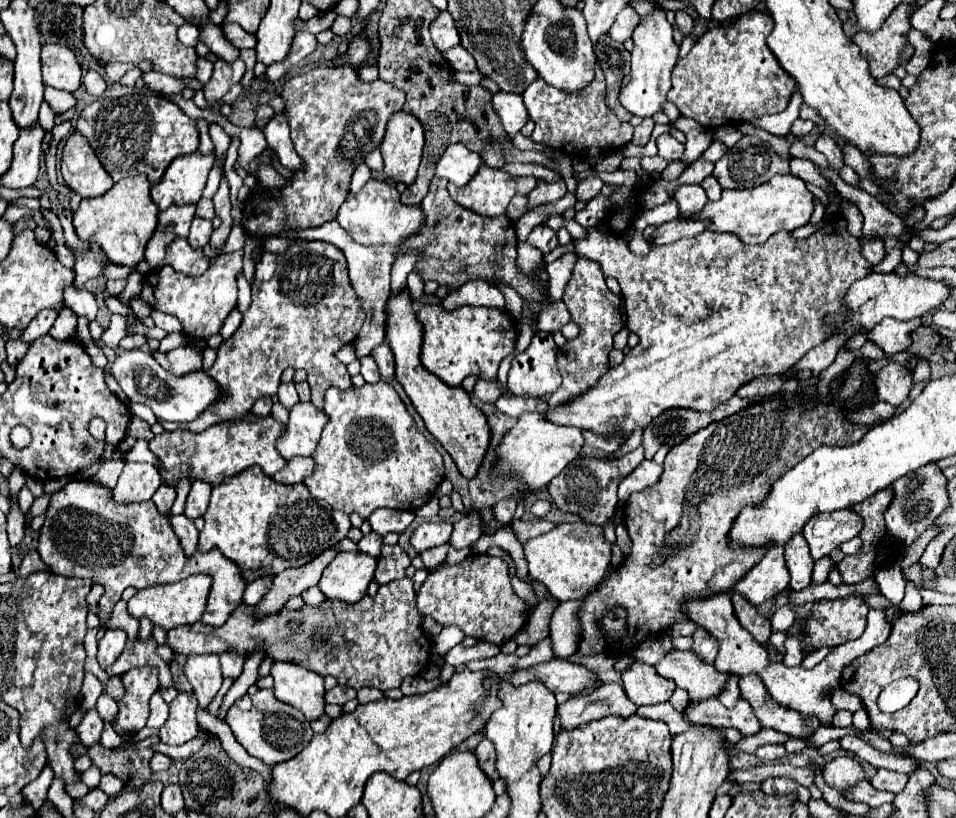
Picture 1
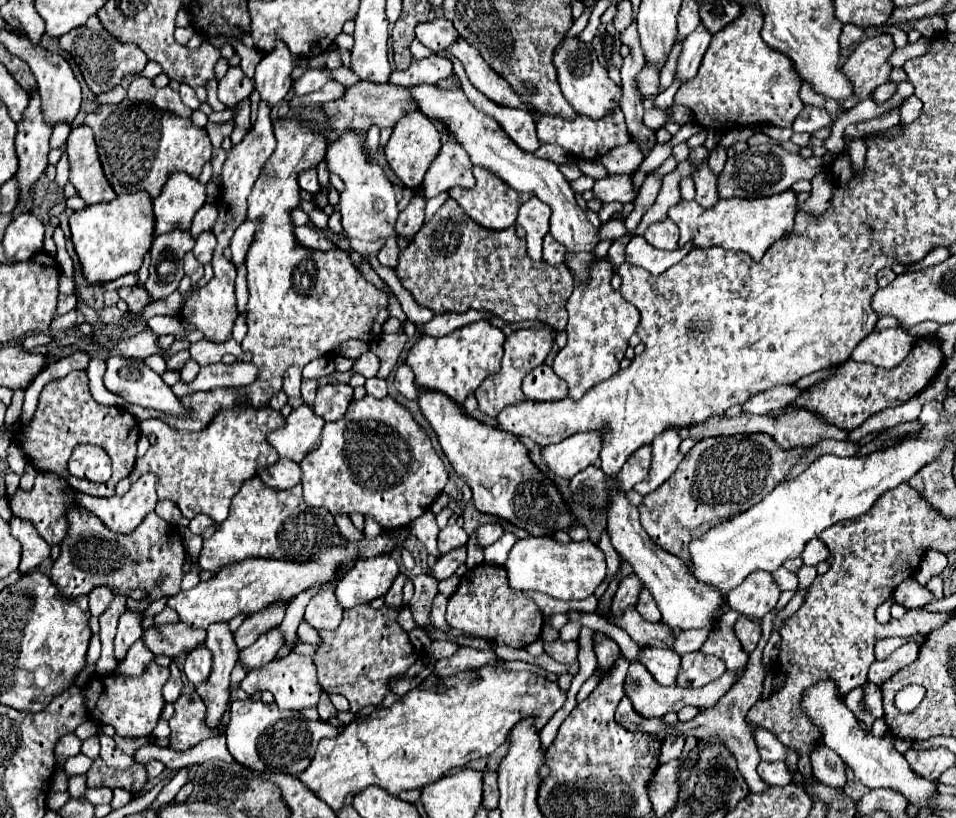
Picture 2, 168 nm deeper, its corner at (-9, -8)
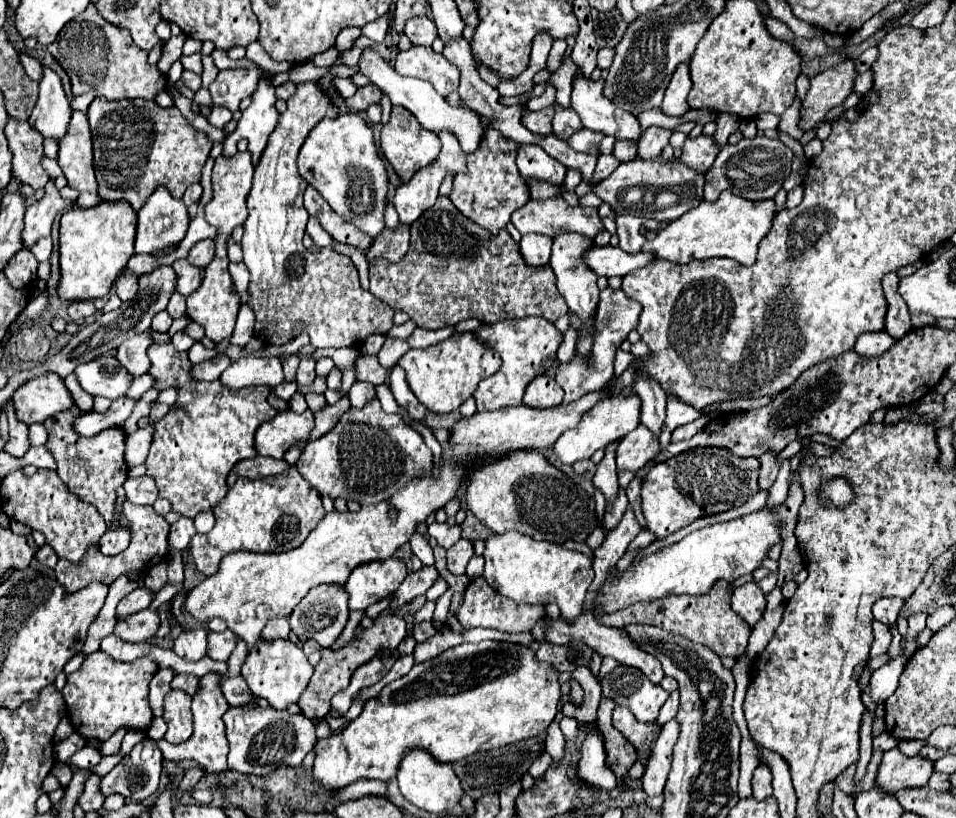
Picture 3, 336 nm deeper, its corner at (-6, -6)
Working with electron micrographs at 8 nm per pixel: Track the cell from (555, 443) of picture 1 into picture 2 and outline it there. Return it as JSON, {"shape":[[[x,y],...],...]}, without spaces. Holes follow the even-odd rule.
{"shape":[[[584,431],[566,437],[556,445],[548,445],[542,449],[544,461],[548,467],[566,479],[572,479],[578,471],[592,465],[602,449],[602,439],[606,431]]]}

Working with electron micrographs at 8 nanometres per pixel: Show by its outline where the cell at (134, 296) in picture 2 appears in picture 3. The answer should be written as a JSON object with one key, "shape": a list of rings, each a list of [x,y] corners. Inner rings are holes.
{"shape":[[[131,273],[119,275],[119,279],[115,283],[115,291],[121,297],[121,301],[133,299],[137,293],[137,275],[131,275]]]}

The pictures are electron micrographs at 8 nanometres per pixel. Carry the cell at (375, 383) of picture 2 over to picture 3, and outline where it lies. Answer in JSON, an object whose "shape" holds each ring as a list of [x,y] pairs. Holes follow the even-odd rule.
{"shape":[[[355,383],[349,391],[349,399],[351,399],[351,407],[363,407],[367,401],[371,401],[375,397],[375,385],[373,383]]]}

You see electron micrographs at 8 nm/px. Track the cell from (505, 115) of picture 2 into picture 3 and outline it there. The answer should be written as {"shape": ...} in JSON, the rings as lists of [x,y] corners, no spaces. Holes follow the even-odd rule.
{"shape":[[[525,145],[517,147],[517,169],[523,177],[537,177],[551,183],[561,185],[565,179],[567,167],[559,161],[553,161],[539,145]]]}

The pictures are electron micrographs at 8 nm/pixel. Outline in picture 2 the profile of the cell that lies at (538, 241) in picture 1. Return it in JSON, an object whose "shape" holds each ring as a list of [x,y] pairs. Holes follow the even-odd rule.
{"shape":[[[550,233],[544,237],[542,259],[548,261],[550,265],[560,265],[564,261],[564,247],[560,247],[560,243],[556,243]]]}

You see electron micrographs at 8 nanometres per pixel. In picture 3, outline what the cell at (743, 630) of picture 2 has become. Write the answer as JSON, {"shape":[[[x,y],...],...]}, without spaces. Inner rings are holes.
{"shape":[[[719,581],[707,595],[685,595],[685,597],[663,597],[661,601],[641,601],[637,605],[629,605],[629,609],[619,609],[617,613],[605,613],[605,617],[597,617],[601,625],[623,627],[631,623],[657,625],[669,633],[677,633],[691,643],[699,643],[715,651],[719,657],[739,657],[747,649],[747,641],[751,635],[751,627],[737,617],[731,609],[731,585],[727,581]]]}

